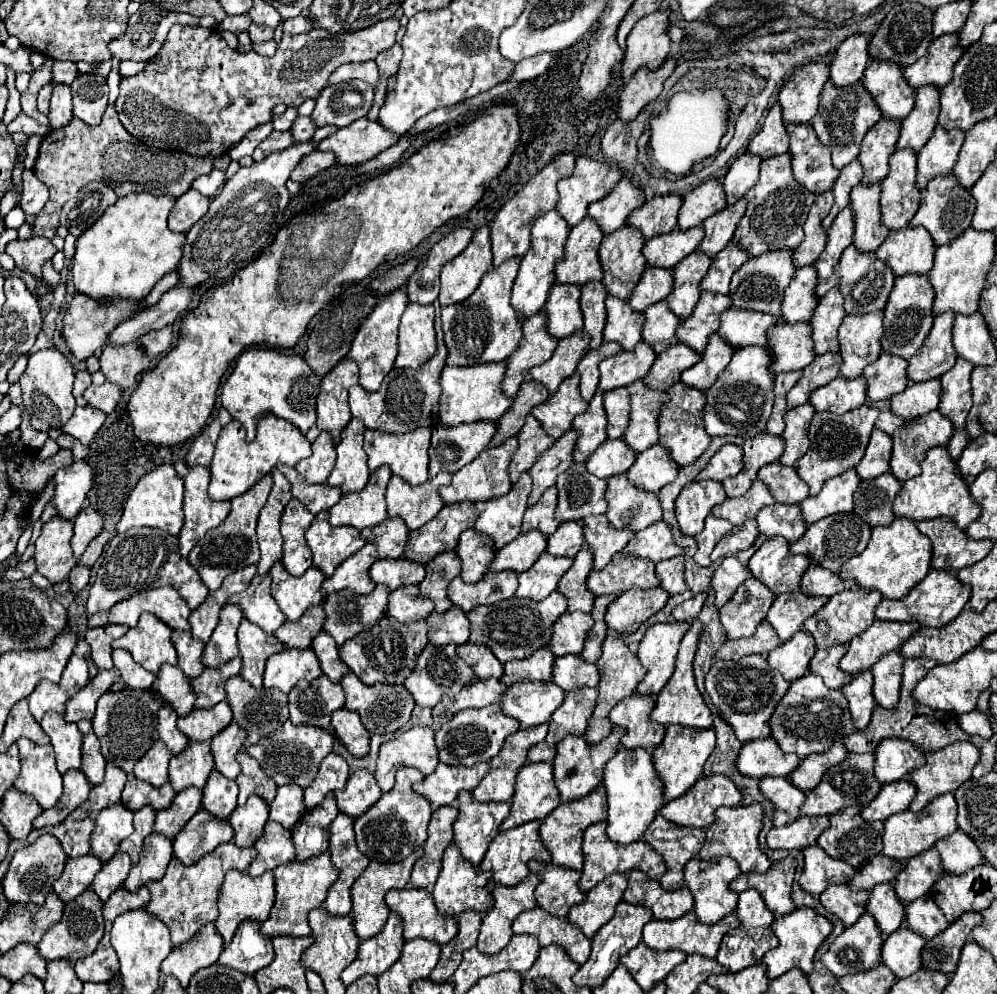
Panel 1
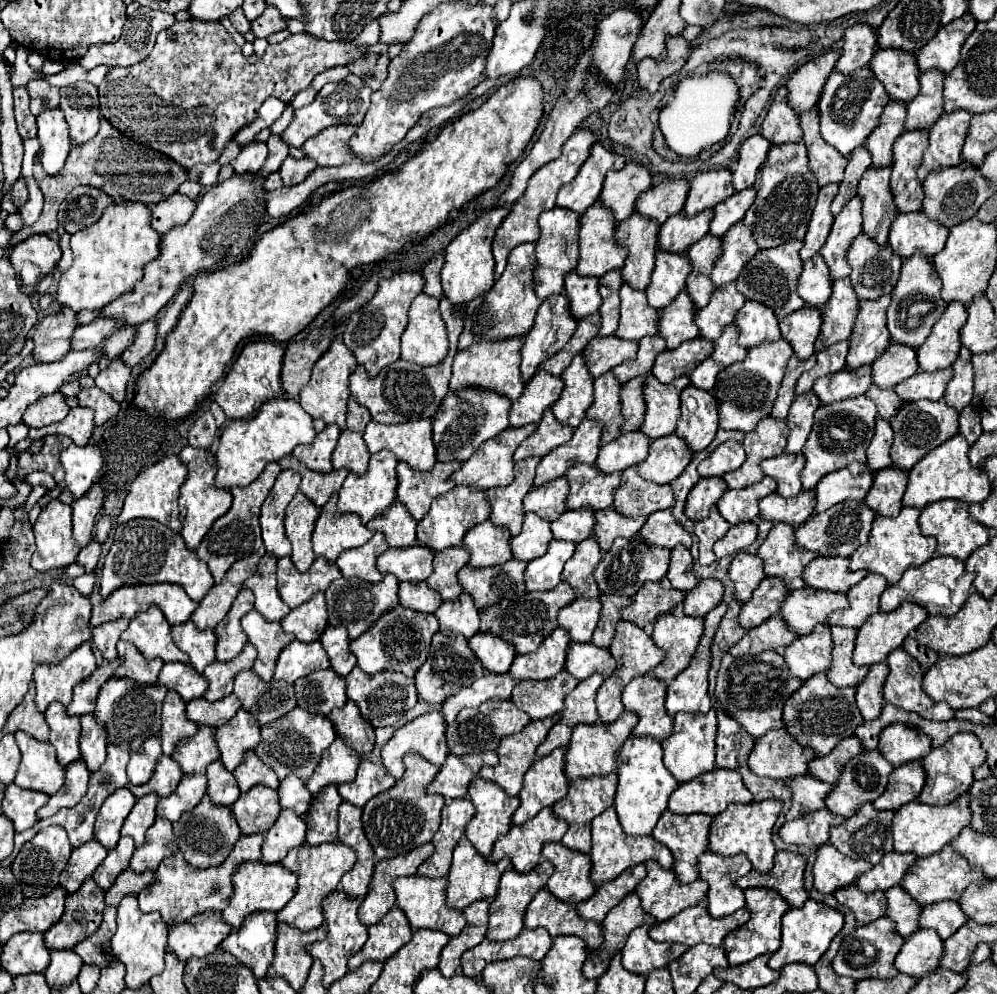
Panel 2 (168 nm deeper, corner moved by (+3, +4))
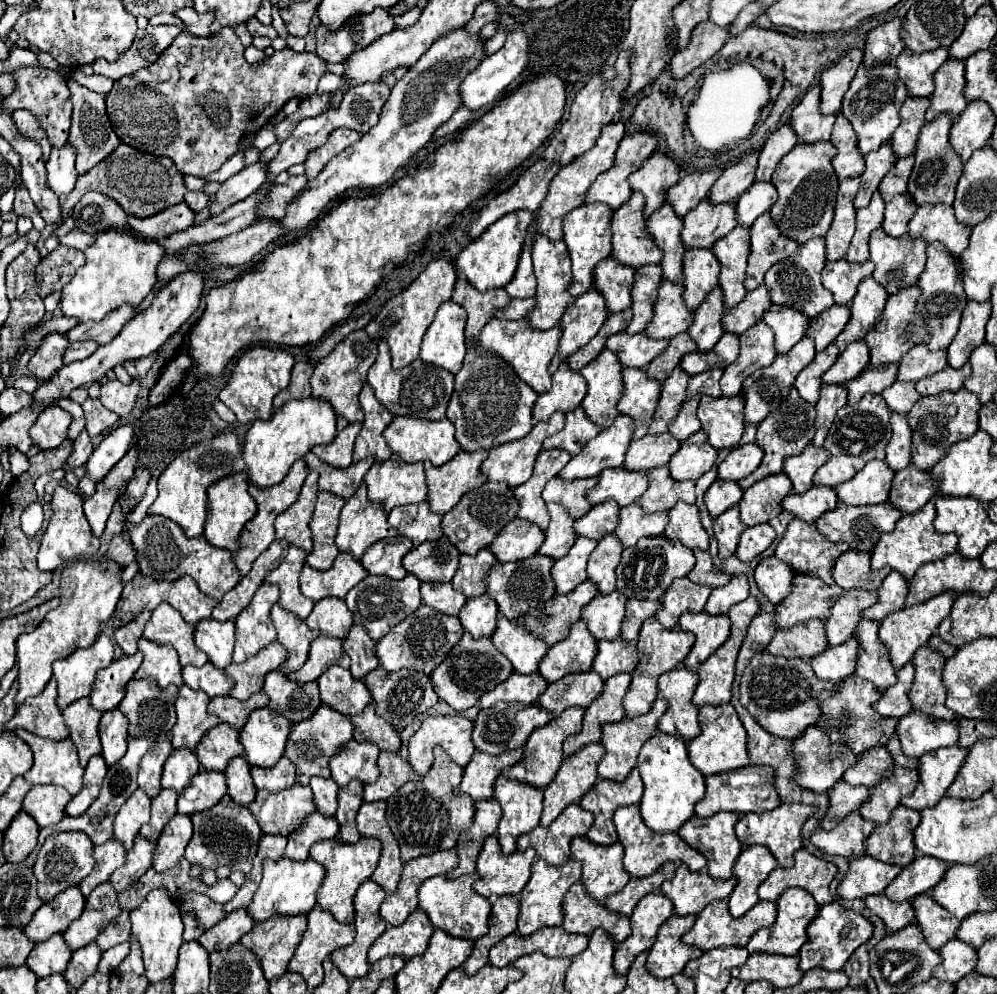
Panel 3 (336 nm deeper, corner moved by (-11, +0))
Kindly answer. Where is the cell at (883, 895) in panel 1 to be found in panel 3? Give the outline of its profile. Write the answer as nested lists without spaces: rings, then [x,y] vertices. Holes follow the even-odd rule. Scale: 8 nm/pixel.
[[[918,895],[912,899],[912,909],[914,909],[914,919],[922,927],[922,935],[926,943],[932,949],[940,949],[944,941],[954,939],[956,929],[958,929],[958,919],[948,917],[936,901],[932,901],[930,895]]]

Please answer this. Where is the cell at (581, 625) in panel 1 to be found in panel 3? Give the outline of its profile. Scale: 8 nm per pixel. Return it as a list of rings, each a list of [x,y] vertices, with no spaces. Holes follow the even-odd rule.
[[[614,591],[610,595],[596,595],[584,609],[582,619],[588,627],[588,631],[600,641],[600,639],[616,639],[620,635],[620,623],[624,619],[624,605],[626,597],[620,591]]]

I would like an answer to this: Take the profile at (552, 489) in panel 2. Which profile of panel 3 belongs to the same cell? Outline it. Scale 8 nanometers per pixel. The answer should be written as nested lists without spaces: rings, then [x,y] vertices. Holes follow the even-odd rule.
[[[554,477],[552,481],[548,481],[548,485],[544,487],[544,501],[550,503],[558,503],[562,505],[570,517],[580,519],[590,511],[590,505],[584,497],[584,493],[588,489],[592,489],[592,485],[596,485],[598,477],[590,477],[590,479],[576,479],[576,481],[562,481],[560,477]]]

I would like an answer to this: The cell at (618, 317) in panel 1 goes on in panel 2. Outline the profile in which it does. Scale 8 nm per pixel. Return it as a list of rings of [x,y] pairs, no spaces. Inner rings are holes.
[[[622,285],[620,289],[620,325],[616,337],[640,341],[646,335],[658,333],[658,311],[648,305],[646,291],[630,289],[630,285]]]

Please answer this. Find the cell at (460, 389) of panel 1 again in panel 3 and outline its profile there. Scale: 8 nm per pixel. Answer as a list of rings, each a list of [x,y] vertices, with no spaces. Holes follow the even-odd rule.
[[[492,319],[488,321],[478,337],[476,343],[476,351],[482,355],[494,355],[500,357],[504,363],[508,363],[514,373],[526,383],[530,385],[538,395],[546,393],[550,389],[550,375],[548,375],[548,365],[558,349],[558,335],[560,335],[560,327],[552,327],[548,331],[538,331],[538,329],[528,329],[528,325],[524,325],[524,319],[520,321],[508,321],[508,319]]]

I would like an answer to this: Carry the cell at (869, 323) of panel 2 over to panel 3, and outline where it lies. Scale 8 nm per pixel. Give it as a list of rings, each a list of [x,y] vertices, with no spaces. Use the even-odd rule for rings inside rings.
[[[916,285],[888,297],[880,323],[874,329],[870,329],[866,335],[866,343],[870,347],[870,365],[898,363],[906,351],[910,351],[918,343],[922,343],[922,339],[928,335],[924,329],[922,315],[914,311],[918,297],[920,297],[920,289]]]

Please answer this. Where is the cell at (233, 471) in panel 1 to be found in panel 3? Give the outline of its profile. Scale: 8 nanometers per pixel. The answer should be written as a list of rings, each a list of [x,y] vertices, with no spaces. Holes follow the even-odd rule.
[[[314,397],[284,403],[268,421],[254,421],[246,433],[242,459],[248,469],[248,483],[264,489],[284,479],[294,461],[304,457],[314,445],[326,445],[336,437],[336,415],[332,407]]]

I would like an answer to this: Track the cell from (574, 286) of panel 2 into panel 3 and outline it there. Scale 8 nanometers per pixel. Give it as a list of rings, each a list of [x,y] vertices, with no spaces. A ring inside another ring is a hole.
[[[610,257],[596,265],[592,285],[606,299],[608,313],[628,309],[628,293],[632,289],[632,277],[634,269],[624,269],[624,265],[616,265],[616,261],[612,261]]]

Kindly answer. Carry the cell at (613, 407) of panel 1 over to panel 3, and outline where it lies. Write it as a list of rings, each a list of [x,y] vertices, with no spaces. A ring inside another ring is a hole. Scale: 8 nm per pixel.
[[[680,367],[674,369],[674,373],[662,383],[662,391],[660,391],[660,399],[656,405],[656,413],[652,417],[652,423],[648,427],[648,433],[664,433],[670,425],[670,421],[676,417],[680,403],[684,401],[684,389],[688,385],[688,375],[682,373]]]

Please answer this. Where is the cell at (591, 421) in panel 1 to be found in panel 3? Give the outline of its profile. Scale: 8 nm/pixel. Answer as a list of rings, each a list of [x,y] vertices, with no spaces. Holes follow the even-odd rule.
[[[624,369],[622,379],[624,391],[616,409],[634,421],[636,431],[632,439],[640,439],[648,431],[648,421],[652,421],[656,393],[660,393],[660,381],[650,381],[642,369]]]

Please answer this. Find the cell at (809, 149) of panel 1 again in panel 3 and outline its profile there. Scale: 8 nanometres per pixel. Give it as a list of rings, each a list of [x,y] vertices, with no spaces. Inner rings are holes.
[[[840,113],[836,115],[836,123],[834,123],[834,129],[832,129],[830,143],[838,151],[832,157],[832,167],[834,167],[834,171],[838,175],[838,181],[862,175],[864,157],[860,155],[860,149],[856,145],[856,133],[854,133],[850,121],[844,119]]]

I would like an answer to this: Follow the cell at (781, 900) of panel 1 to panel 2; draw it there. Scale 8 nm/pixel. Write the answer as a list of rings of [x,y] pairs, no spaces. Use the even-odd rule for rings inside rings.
[[[778,851],[776,865],[772,867],[770,873],[760,873],[752,869],[736,885],[740,889],[752,889],[752,887],[776,889],[790,903],[790,907],[802,907],[804,901],[808,899],[808,891],[804,889],[804,869],[806,859],[800,853]]]

